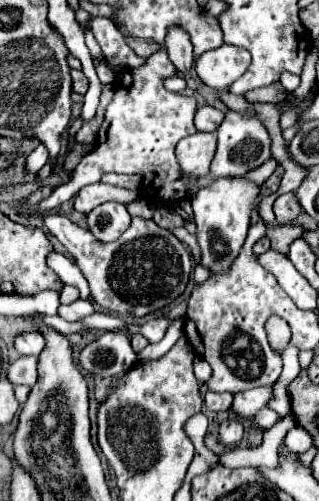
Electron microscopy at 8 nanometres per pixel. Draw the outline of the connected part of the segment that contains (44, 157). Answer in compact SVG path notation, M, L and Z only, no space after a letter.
M40 144L36 150L32 150L32 154L26 156L26 166L24 166L24 172L26 174L34 174L38 176L40 168L48 162L48 150Z

